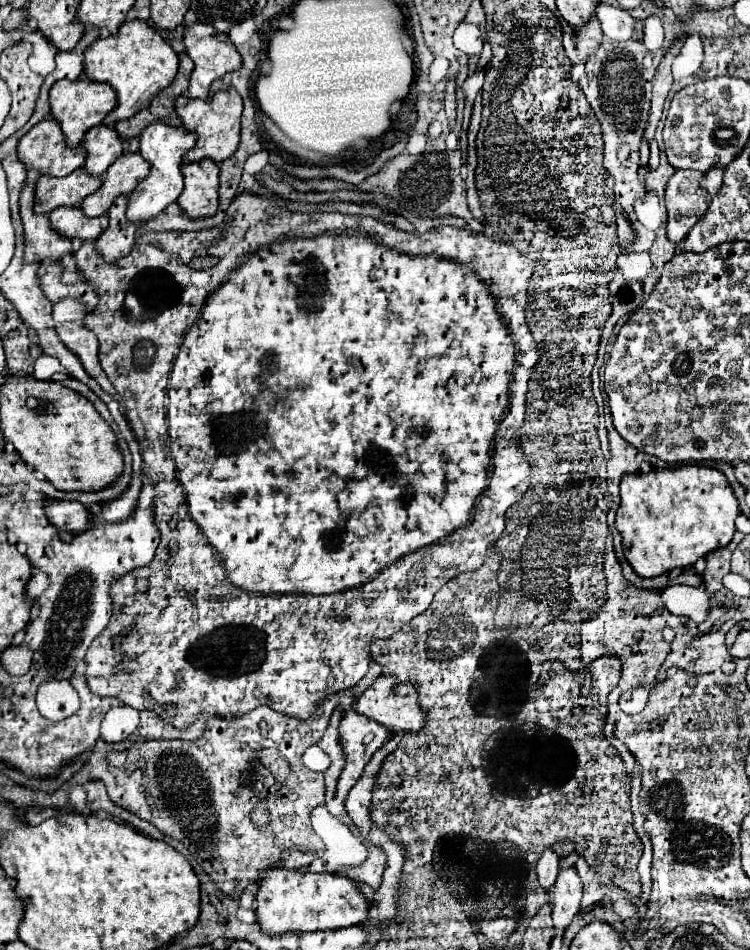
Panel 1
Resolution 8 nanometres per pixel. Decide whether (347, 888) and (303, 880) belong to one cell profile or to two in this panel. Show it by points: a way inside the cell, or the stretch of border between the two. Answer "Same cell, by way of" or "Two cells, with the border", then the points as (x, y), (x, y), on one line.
Same cell, by way of (312, 877)

